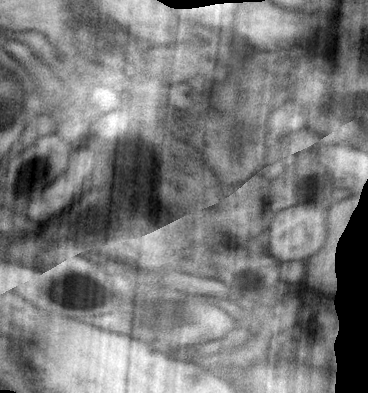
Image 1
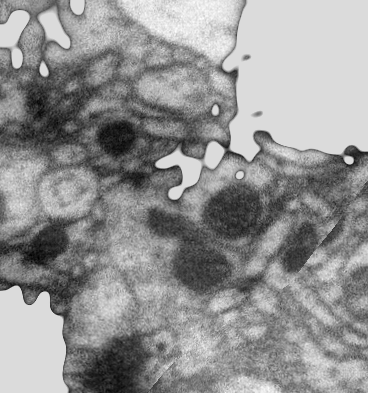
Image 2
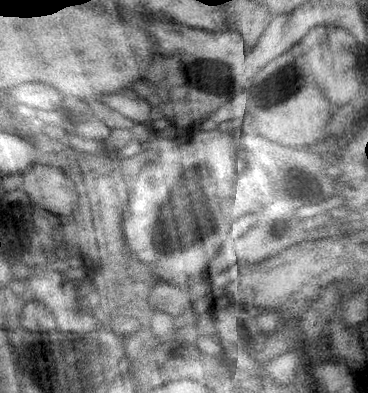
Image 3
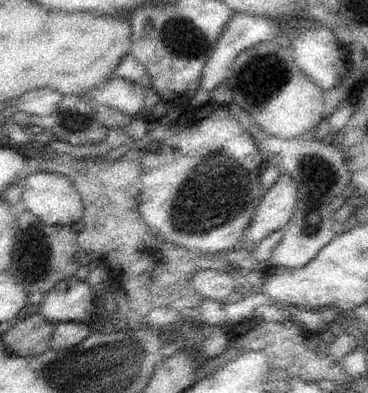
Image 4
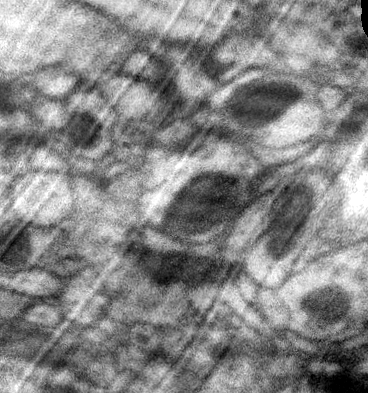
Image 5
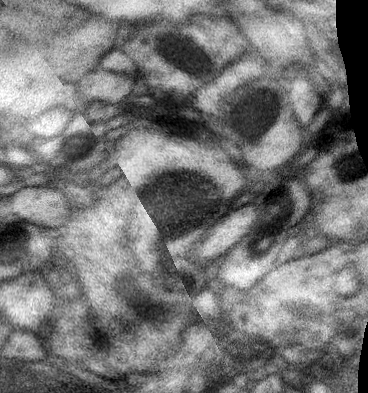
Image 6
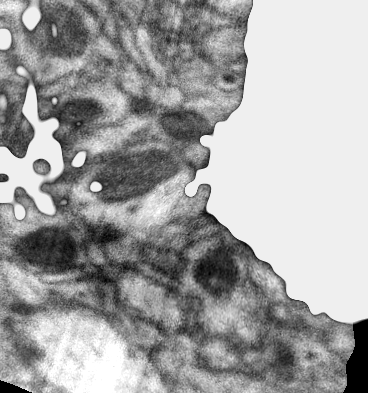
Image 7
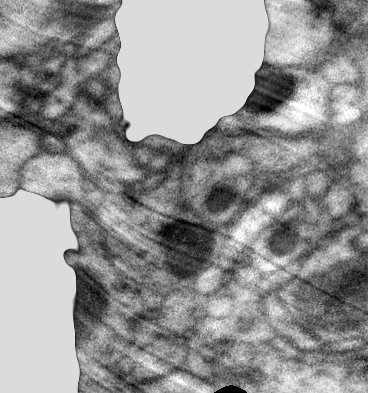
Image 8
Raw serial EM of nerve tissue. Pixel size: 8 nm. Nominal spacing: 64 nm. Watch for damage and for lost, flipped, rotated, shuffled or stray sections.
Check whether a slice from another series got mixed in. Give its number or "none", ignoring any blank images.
none

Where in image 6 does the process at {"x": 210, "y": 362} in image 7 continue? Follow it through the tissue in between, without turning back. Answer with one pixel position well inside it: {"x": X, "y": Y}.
{"x": 53, "y": 123}

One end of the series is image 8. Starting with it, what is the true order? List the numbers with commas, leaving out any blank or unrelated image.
8, 1, 2, 7, 5, 6, 4, 3

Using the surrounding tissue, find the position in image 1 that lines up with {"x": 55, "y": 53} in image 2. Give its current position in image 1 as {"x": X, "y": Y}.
{"x": 293, "y": 374}

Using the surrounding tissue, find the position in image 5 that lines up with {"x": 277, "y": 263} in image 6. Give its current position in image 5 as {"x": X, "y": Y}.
{"x": 299, "y": 264}

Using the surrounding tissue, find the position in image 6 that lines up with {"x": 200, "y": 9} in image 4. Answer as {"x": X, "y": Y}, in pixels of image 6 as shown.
{"x": 203, "y": 28}

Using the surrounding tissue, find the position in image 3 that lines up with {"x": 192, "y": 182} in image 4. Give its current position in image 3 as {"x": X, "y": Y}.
{"x": 178, "y": 198}

